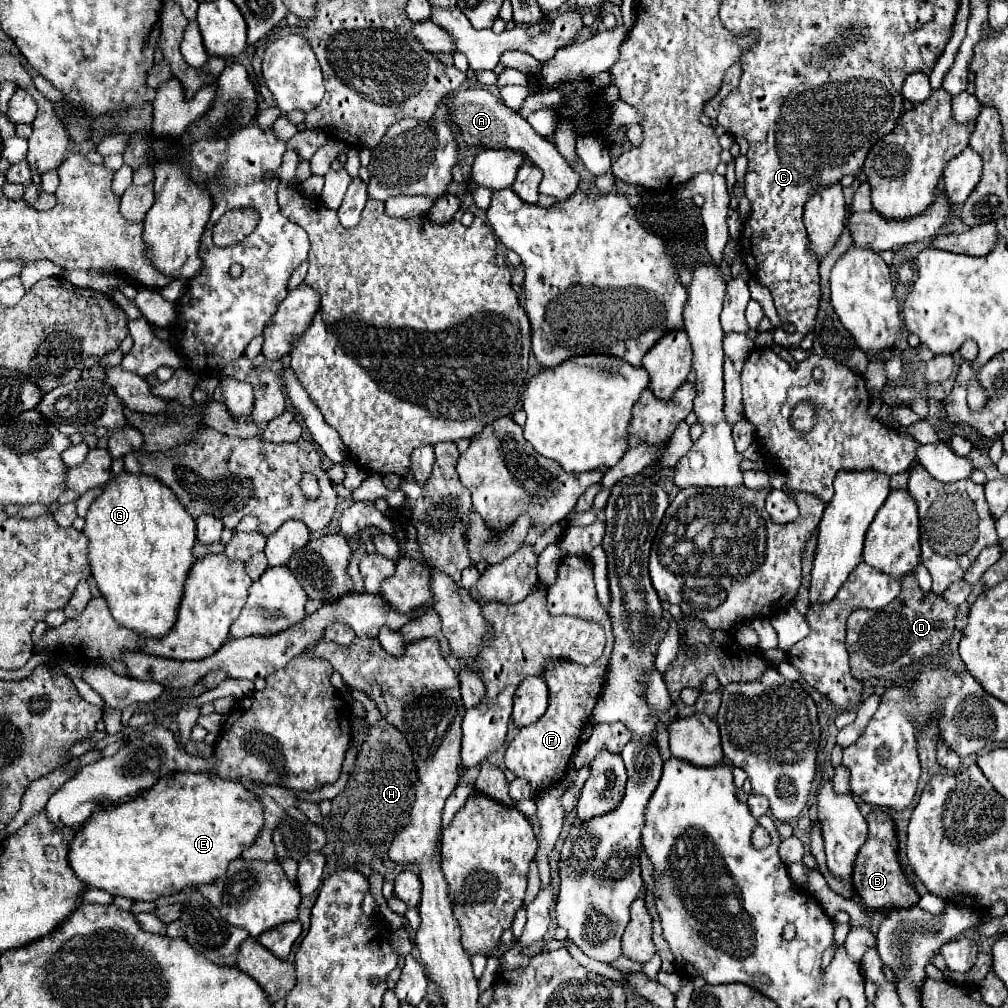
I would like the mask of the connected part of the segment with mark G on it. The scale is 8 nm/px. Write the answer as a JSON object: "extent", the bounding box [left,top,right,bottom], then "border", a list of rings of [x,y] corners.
{"extent":[84,472,196,638],"border":[[[122,472],[112,476],[86,514],[84,534],[88,538],[92,576],[106,598],[114,620],[144,636],[162,638],[168,634],[176,622],[176,610],[182,598],[186,574],[194,564],[192,546],[196,542],[196,520],[190,516],[178,496],[168,490],[164,482],[146,474]]]}

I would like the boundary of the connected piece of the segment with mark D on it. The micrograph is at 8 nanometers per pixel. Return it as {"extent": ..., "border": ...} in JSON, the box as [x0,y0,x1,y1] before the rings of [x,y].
{"extent":[846,576,956,678],"border":[[[906,576],[902,592],[896,600],[880,610],[858,610],[848,618],[846,646],[850,652],[850,672],[856,678],[880,678],[902,666],[912,664],[920,656],[934,654],[954,632],[956,612],[942,596],[922,592],[914,576]]]}

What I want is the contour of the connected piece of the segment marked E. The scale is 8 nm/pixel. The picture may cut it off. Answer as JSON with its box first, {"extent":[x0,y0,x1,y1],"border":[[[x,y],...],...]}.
{"extent":[70,772,264,902],"border":[[[174,772],[164,776],[152,792],[128,800],[118,808],[104,808],[84,824],[70,844],[70,864],[74,858],[74,872],[90,886],[106,890],[114,896],[124,896],[134,902],[154,902],[162,896],[174,896],[182,888],[212,884],[226,876],[228,864],[238,860],[250,848],[264,828],[262,802],[242,786],[240,780],[224,780],[208,772]]]}

